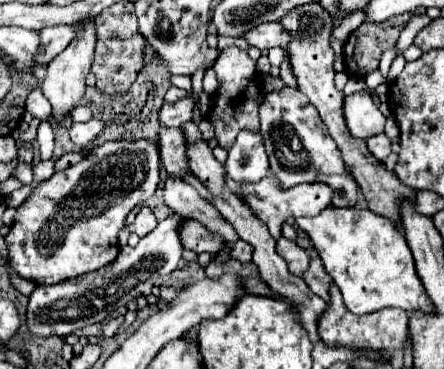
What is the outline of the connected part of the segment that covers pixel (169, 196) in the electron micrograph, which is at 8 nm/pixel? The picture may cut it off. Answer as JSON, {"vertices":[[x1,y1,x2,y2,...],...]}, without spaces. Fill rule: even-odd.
{"vertices":[[168,177,164,201,174,213,190,215,190,219,200,221,204,227,210,227,210,231,218,231,218,235,222,235,228,243,238,241,238,233,230,227,230,223,226,223,226,219,218,215,216,207,210,201,202,199,198,191,194,191,194,187,190,187,186,181]]}

